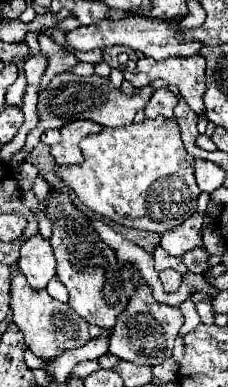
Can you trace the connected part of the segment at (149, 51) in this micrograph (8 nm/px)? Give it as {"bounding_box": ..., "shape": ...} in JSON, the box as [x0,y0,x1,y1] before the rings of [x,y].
{"bounding_box":[65,16,203,60],"shape":[[[127,16],[121,20],[101,20],[95,22],[91,26],[79,26],[71,32],[65,34],[65,44],[71,46],[73,50],[81,50],[81,52],[89,52],[95,48],[107,48],[107,46],[115,46],[115,44],[123,44],[129,46],[133,50],[139,50],[143,56],[149,56],[153,60],[165,60],[171,56],[193,56],[199,52],[199,48],[203,44],[197,42],[177,42],[177,34],[179,30],[169,30],[167,20],[149,20],[145,16]]]}

